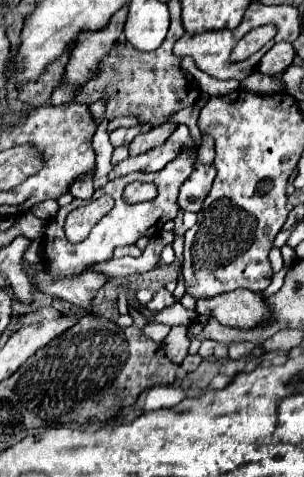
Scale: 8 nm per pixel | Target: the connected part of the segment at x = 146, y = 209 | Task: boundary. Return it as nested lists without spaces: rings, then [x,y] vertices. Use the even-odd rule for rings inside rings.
[[[184,149],[180,151],[172,161],[170,165],[166,165],[164,169],[156,171],[156,173],[130,173],[126,177],[120,177],[120,179],[114,179],[114,181],[108,181],[106,185],[102,185],[100,189],[94,191],[92,199],[98,199],[102,195],[110,195],[114,197],[114,207],[112,211],[102,217],[96,227],[90,231],[88,239],[84,239],[82,243],[70,243],[64,235],[64,219],[70,211],[74,211],[76,207],[82,207],[86,205],[88,201],[82,201],[82,199],[74,199],[70,205],[66,207],[60,207],[58,215],[50,221],[48,225],[48,231],[46,231],[46,241],[44,241],[44,261],[46,261],[46,267],[54,273],[54,275],[74,275],[74,273],[82,273],[86,271],[92,263],[100,263],[100,261],[108,261],[112,257],[112,251],[114,247],[118,245],[130,245],[130,243],[136,243],[140,237],[152,237],[154,233],[162,231],[162,225],[166,221],[172,221],[178,213],[178,193],[180,193],[180,187],[182,183],[192,175],[194,171],[194,163],[196,163],[196,155],[190,151],[190,149]],[[132,181],[146,181],[146,183],[152,183],[156,185],[158,189],[158,195],[150,201],[142,201],[142,203],[128,203],[124,199],[124,189],[128,183]]]

